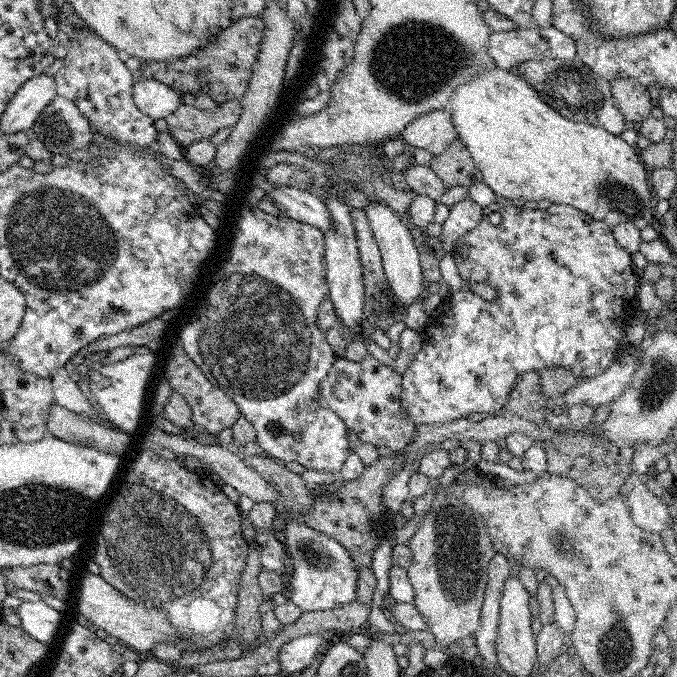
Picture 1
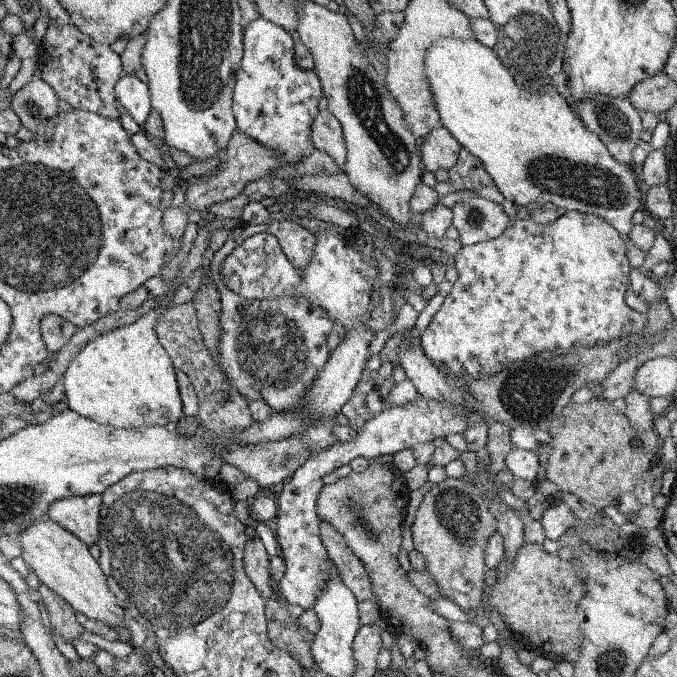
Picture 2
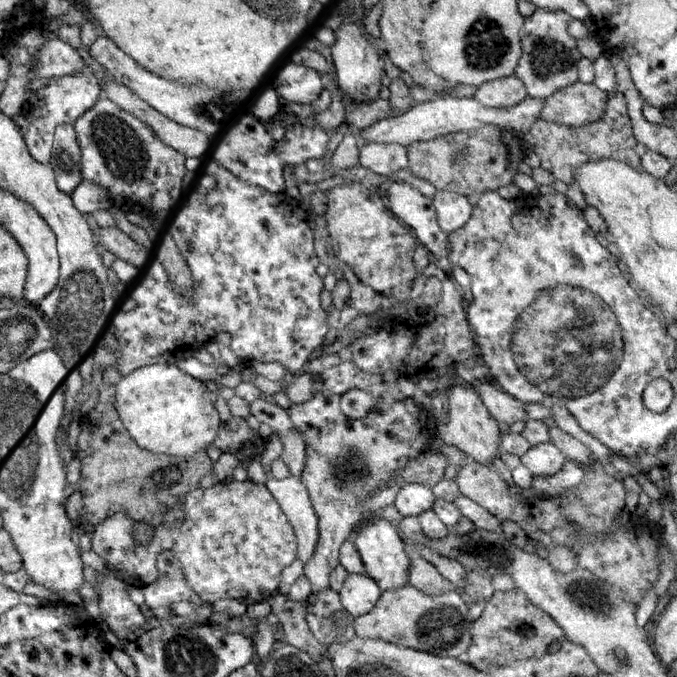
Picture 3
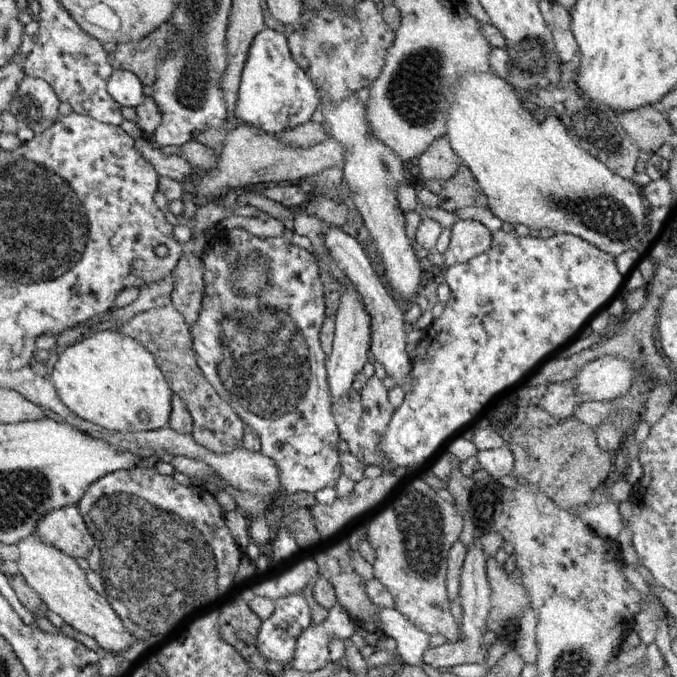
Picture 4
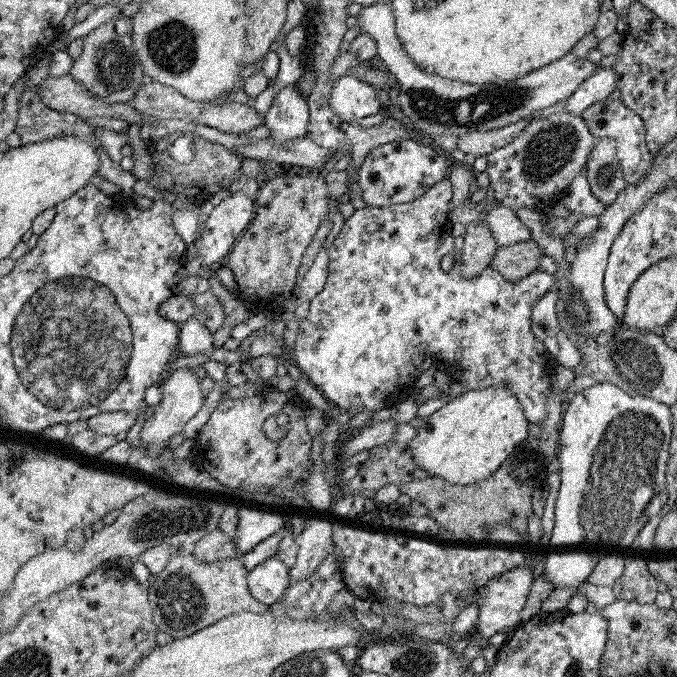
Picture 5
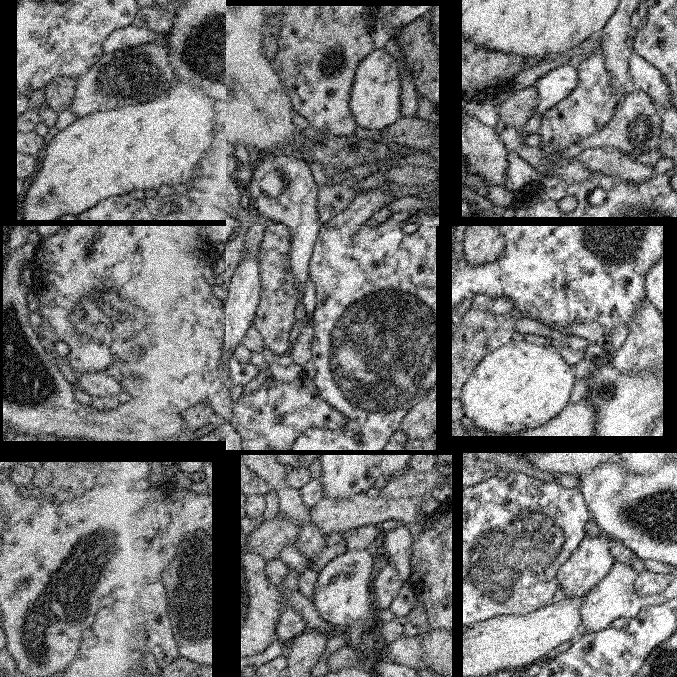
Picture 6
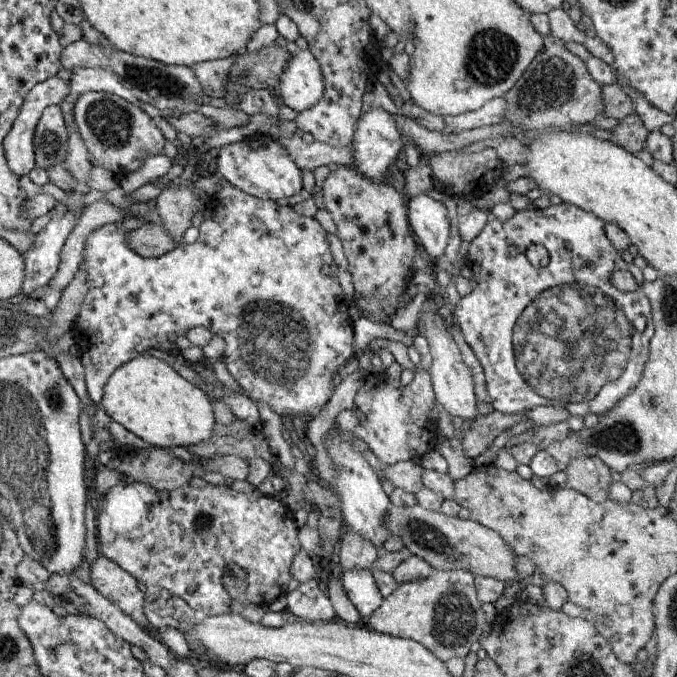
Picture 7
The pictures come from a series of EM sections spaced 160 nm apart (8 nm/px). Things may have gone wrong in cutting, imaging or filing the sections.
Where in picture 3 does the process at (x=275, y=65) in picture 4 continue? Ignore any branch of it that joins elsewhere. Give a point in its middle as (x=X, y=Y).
(x=298, y=83)

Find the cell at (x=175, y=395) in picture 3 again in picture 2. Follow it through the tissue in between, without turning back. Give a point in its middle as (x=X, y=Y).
(x=125, y=379)

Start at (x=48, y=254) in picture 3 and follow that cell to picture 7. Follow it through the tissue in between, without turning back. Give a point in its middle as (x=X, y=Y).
(x=16, y=48)

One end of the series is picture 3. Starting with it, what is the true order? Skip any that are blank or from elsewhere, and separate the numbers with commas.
3, 5, 7, 6, 1, 4, 2

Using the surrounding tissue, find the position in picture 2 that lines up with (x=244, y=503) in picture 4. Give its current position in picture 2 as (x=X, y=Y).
(x=258, y=488)

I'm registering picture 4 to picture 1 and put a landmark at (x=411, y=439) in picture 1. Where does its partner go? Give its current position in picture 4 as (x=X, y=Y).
(x=406, y=463)

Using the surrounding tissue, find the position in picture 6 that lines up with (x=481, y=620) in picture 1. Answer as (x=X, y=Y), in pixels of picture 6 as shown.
(x=174, y=640)

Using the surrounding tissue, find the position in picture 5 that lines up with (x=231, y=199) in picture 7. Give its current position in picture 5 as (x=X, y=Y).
(x=425, y=210)

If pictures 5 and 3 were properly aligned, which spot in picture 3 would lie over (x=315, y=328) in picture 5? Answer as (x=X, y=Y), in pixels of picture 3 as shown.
(x=323, y=313)

